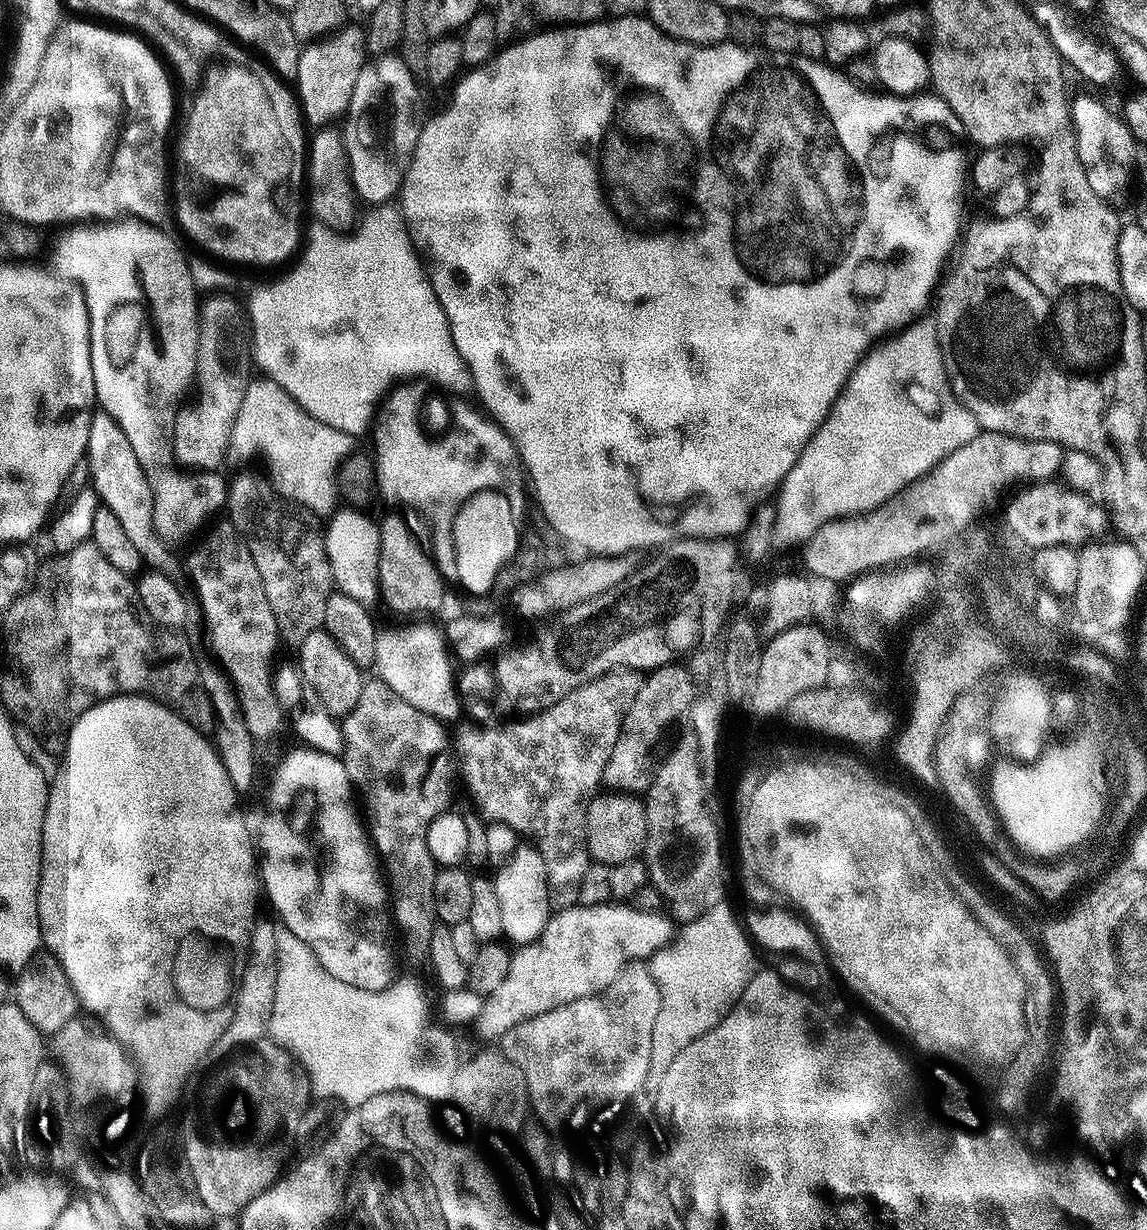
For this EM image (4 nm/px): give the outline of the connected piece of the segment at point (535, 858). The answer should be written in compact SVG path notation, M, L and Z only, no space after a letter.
M520 846L509 858L507 864L499 869L494 876L498 903L502 910L502 930L507 939L513 940L513 945L519 946L534 942L542 934L542 930L548 925L550 915L550 889L546 878L544 863L542 858L536 853L536 849L531 846Z

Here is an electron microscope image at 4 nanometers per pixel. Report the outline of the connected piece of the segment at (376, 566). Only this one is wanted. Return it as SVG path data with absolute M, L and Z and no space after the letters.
M337 509L329 519L325 540L335 587L370 608L380 598L380 534L379 525L366 516L359 509Z

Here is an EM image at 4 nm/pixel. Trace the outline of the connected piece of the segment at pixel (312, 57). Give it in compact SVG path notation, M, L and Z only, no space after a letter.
M345 26L339 32L301 47L294 88L309 125L328 126L333 123L331 120L339 121L347 113L354 94L354 82L358 82L358 74L362 74L369 56L365 29L360 26Z

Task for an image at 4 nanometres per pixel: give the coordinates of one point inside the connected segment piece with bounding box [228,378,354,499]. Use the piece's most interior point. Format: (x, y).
(301, 449)

